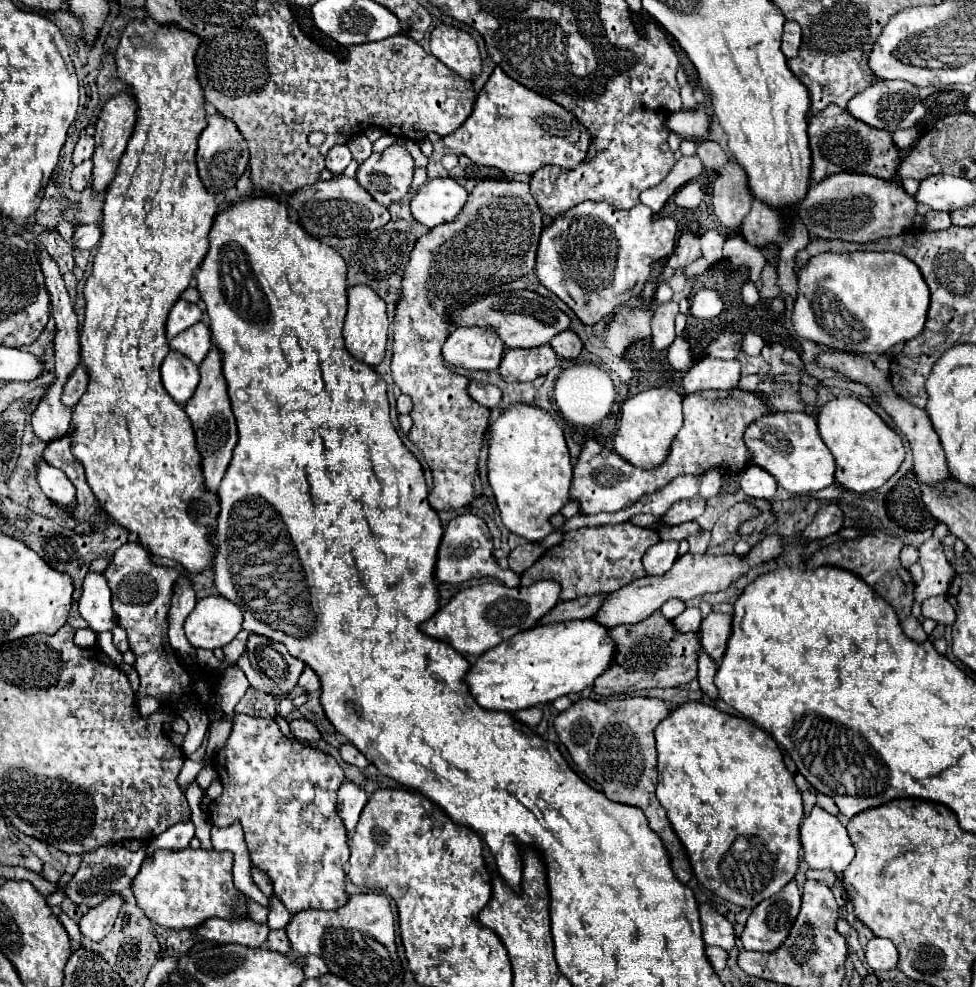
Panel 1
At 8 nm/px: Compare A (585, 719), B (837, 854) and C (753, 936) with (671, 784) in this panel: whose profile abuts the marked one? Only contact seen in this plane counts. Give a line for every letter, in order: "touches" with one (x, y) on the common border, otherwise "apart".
A: touches (659, 801)
B: touches (799, 837)
C: touches (772, 895)

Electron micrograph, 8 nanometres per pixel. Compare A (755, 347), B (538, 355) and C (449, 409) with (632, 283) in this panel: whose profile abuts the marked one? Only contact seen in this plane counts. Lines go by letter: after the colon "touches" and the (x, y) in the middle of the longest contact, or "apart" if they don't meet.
A: apart
B: apart
C: touches (536, 249)

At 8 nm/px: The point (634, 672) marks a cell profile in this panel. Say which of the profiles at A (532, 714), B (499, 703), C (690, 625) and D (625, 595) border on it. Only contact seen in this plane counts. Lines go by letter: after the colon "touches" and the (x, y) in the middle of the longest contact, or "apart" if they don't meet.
A: apart
B: touches (612, 660)
C: touches (673, 627)
D: touches (637, 621)

